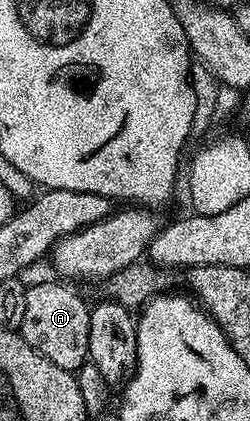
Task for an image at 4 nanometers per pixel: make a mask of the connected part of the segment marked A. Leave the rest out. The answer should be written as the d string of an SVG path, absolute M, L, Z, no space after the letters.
M58 282L27 285L24 296L24 320L20 333L24 336L24 340L28 340L28 344L32 344L32 348L36 348L36 352L40 352L40 356L48 356L52 364L76 372L90 357L88 352L90 306L70 287L73 285Z

